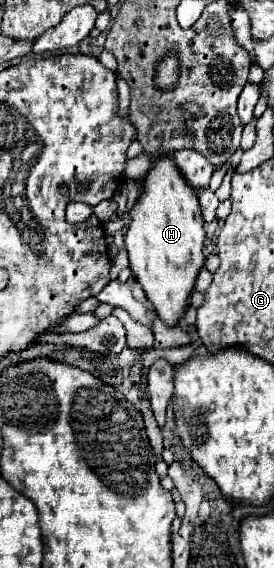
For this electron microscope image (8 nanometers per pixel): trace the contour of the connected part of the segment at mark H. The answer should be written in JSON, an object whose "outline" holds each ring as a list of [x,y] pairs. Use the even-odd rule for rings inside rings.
{"outline":[[[160,156],[144,178],[144,188],[130,212],[130,228],[124,244],[130,258],[130,270],[140,282],[146,298],[166,326],[176,326],[184,316],[198,272],[204,268],[204,220],[194,188],[186,186],[182,174],[170,156]]]}

